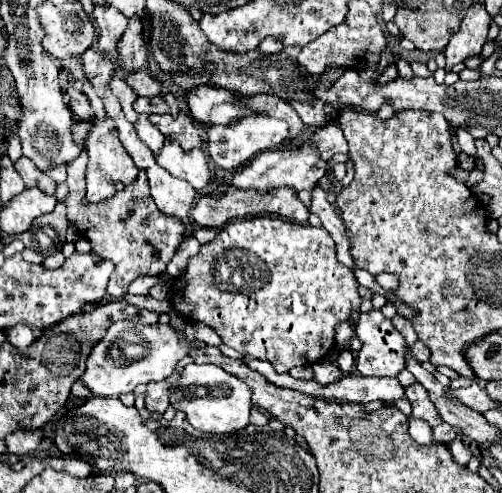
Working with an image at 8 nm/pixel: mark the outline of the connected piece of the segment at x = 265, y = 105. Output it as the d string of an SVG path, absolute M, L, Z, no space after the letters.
M259 94L259 96L245 96L243 100L247 100L247 108L255 108L257 112L263 112L267 116L277 116L281 120L285 120L289 124L289 130L291 130L291 136L297 136L299 130L303 128L301 120L299 120L299 114L287 106L281 98L277 96L269 96L269 94Z

